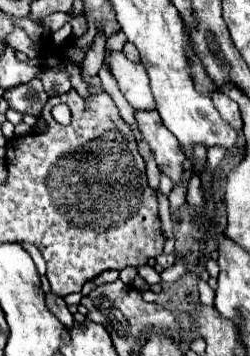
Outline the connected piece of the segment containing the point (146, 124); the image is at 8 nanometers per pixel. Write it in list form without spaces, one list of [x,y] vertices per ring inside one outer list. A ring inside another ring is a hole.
[[[156,109],[136,111],[134,117],[136,117],[138,129],[144,135],[146,143],[156,153],[156,163],[158,163],[160,171],[166,173],[174,183],[180,183],[180,177],[184,173],[182,163],[184,163],[186,155],[182,153],[178,139],[166,129],[166,125],[162,123]]]

